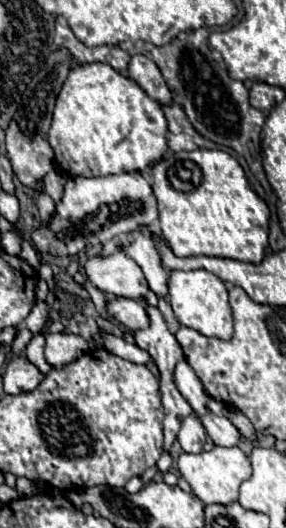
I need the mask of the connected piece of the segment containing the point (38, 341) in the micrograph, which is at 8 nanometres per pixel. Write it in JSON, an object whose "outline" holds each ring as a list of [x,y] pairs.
{"outline":[[[40,333],[34,335],[32,341],[30,341],[30,345],[26,347],[26,357],[28,357],[30,363],[34,363],[34,365],[38,367],[38,371],[40,371],[42,375],[48,375],[48,371],[52,369],[52,367],[48,365],[46,357],[44,357],[44,335],[40,335]]]}

